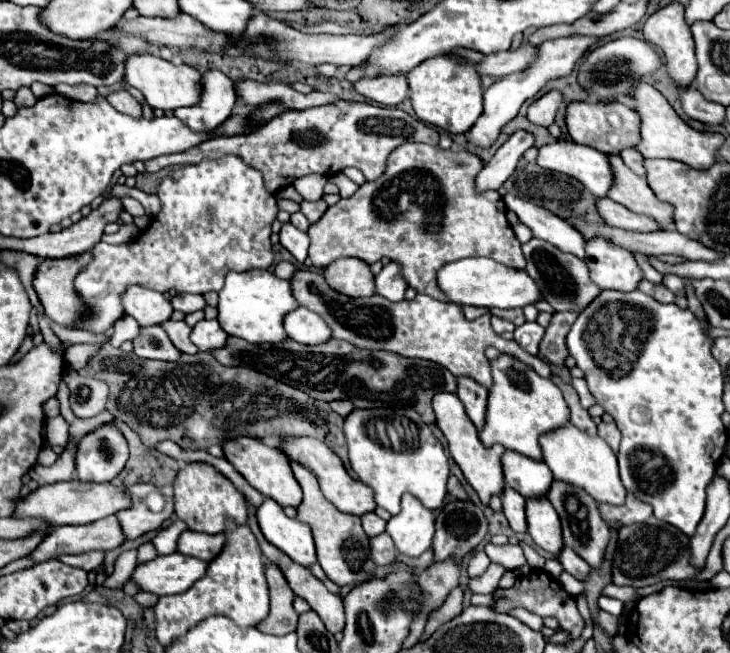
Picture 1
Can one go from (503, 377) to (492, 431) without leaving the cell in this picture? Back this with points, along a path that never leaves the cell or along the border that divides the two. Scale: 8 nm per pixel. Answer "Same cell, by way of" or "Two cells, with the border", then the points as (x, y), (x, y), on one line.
Same cell, by way of (507, 411)

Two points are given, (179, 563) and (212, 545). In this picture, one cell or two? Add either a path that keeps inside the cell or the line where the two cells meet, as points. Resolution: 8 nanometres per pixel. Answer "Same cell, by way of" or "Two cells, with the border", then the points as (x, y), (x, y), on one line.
Two cells, with the border (177, 551), (181, 554), (185, 554), (185, 556), (194, 556), (195, 558), (199, 558), (199, 560), (204, 560), (205, 562), (210, 563)

